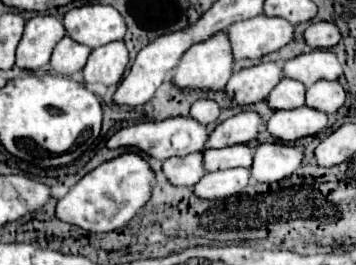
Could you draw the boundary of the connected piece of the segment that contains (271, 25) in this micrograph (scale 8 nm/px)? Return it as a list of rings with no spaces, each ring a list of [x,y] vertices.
[[[254,16],[226,28],[234,58],[262,58],[294,40],[296,24],[278,16]]]

